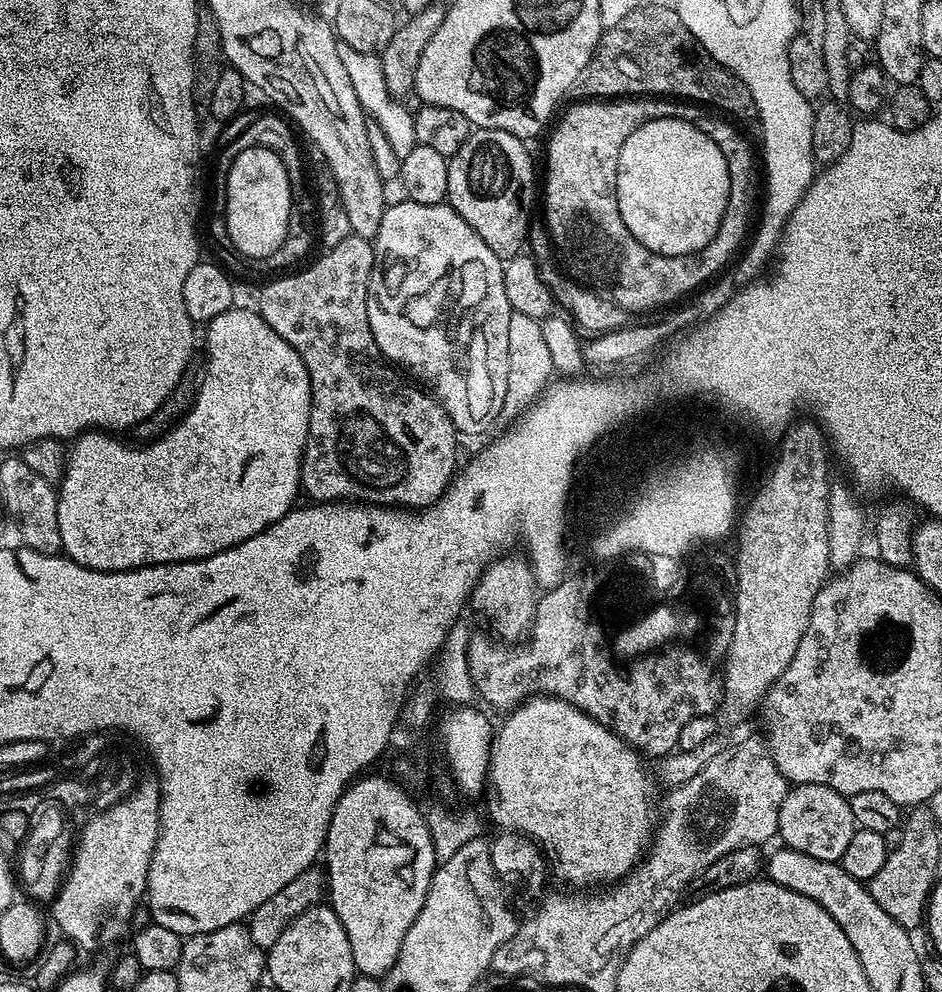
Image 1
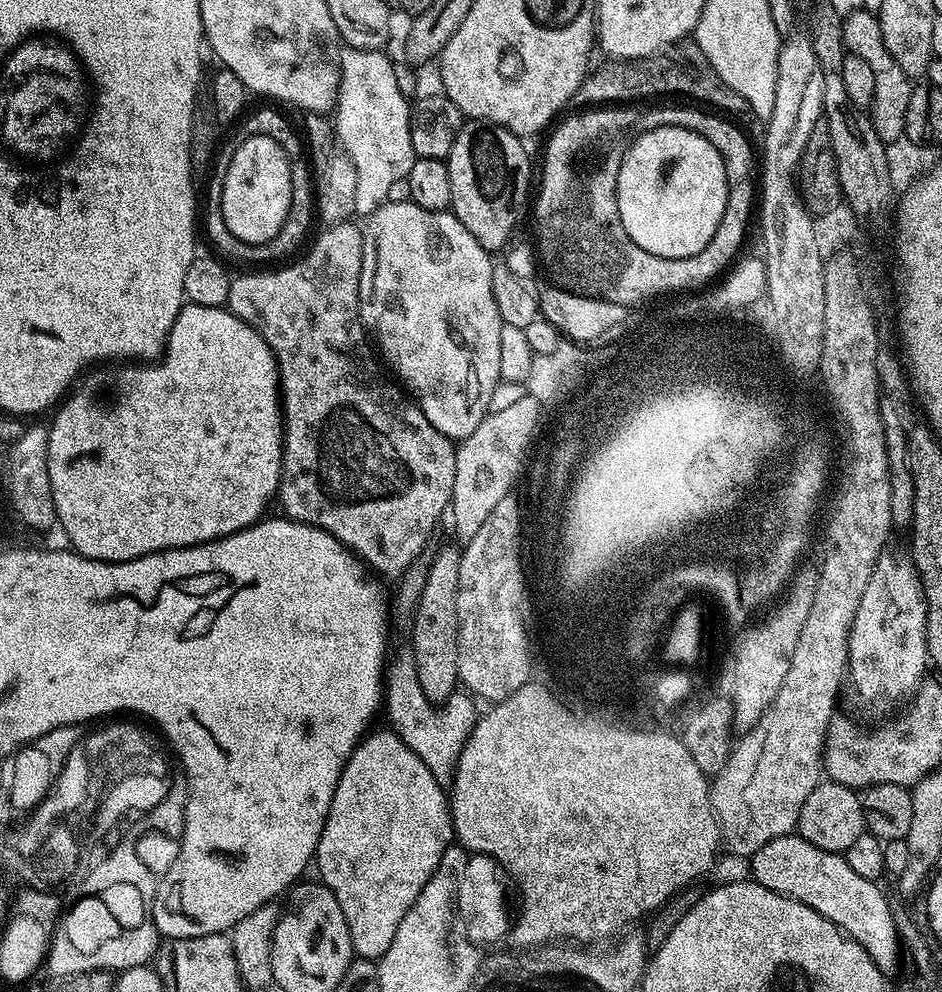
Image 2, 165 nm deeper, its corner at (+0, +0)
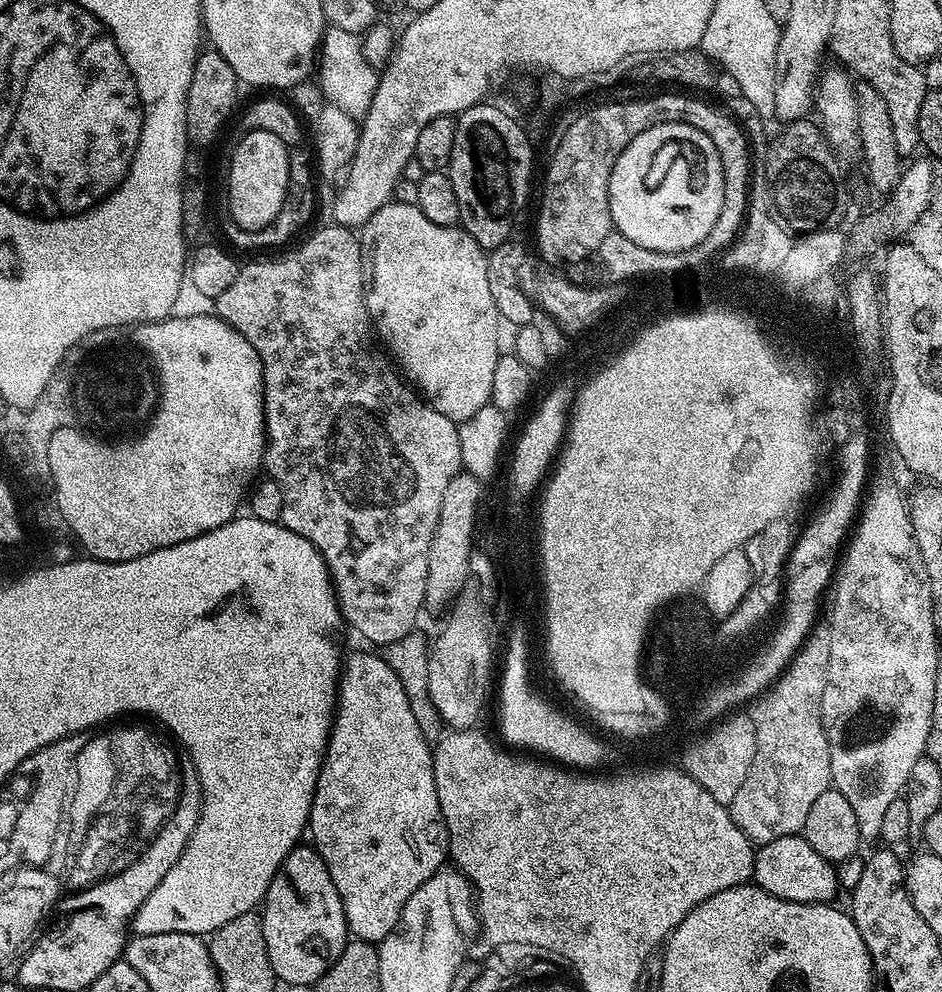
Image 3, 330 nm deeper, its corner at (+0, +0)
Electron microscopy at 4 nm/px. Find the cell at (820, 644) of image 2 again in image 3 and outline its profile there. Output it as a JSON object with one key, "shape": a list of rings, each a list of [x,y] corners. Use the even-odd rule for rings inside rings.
{"shape":[[[820,622],[756,704],[760,705],[754,711],[754,762],[750,762],[750,774],[746,774],[730,811],[733,822],[757,845],[803,833],[810,806],[832,783],[830,746],[820,717],[820,695],[826,686],[829,662],[830,630],[827,623]]]}

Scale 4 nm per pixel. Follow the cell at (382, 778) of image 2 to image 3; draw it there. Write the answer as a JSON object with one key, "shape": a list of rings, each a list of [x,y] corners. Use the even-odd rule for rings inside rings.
{"shape":[[[356,652],[352,657],[345,659],[342,671],[338,677],[338,691],[336,693],[336,706],[332,717],[332,727],[328,733],[328,746],[324,749],[324,762],[320,766],[320,773],[316,779],[316,789],[312,795],[312,807],[308,810],[307,827],[312,832],[311,843],[316,853],[322,858],[330,878],[340,895],[344,907],[344,917],[348,923],[348,931],[355,939],[369,942],[379,942],[392,933],[410,894],[422,886],[434,873],[441,871],[446,860],[448,847],[448,834],[444,830],[442,810],[438,806],[438,790],[434,786],[434,766],[432,765],[433,749],[428,748],[429,737],[421,730],[418,719],[411,710],[406,690],[400,680],[399,673],[389,664],[383,656],[371,656],[368,652]]]}

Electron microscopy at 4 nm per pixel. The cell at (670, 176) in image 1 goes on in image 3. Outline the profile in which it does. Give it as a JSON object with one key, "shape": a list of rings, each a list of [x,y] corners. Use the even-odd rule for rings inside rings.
{"shape":[[[659,124],[645,133],[639,133],[634,139],[621,150],[620,156],[613,164],[612,173],[609,176],[609,214],[612,215],[612,223],[615,231],[624,235],[638,246],[645,247],[657,254],[661,252],[684,252],[702,243],[714,230],[714,222],[718,222],[718,214],[722,210],[722,198],[724,197],[724,179],[722,178],[722,162],[718,158],[718,150],[714,150],[714,142],[706,138],[698,130],[694,130],[689,124]]]}

